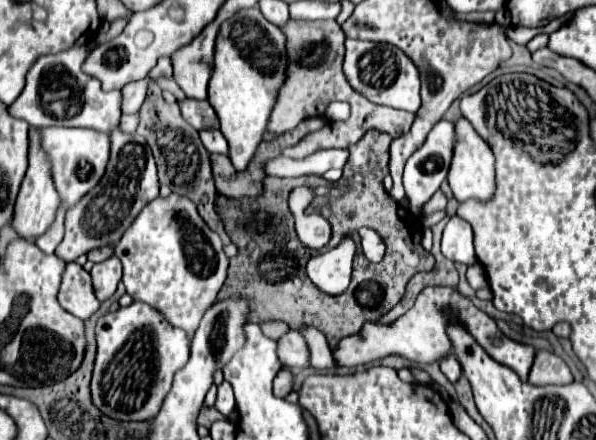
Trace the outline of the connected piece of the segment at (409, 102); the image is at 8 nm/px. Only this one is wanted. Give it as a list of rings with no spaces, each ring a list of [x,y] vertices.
[[[346,40],[346,56],[344,56],[344,76],[350,86],[368,98],[374,104],[416,112],[420,108],[420,76],[416,66],[404,52],[392,48],[390,44],[364,42],[364,40]]]

